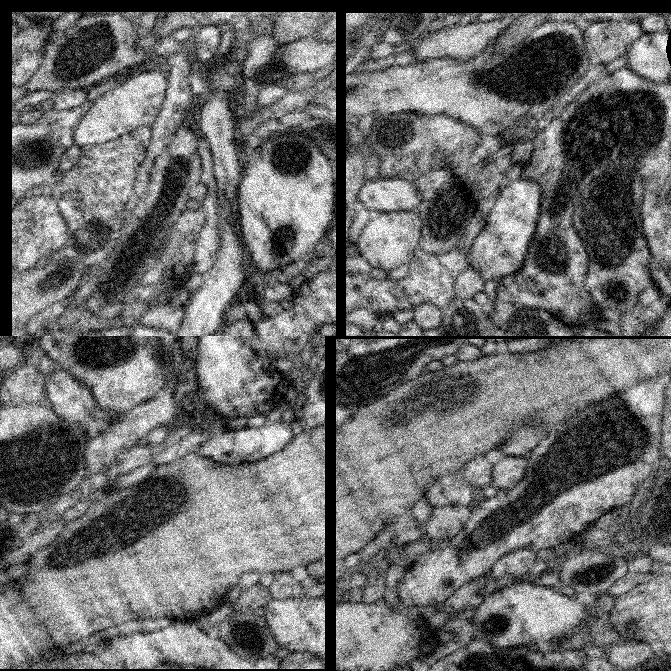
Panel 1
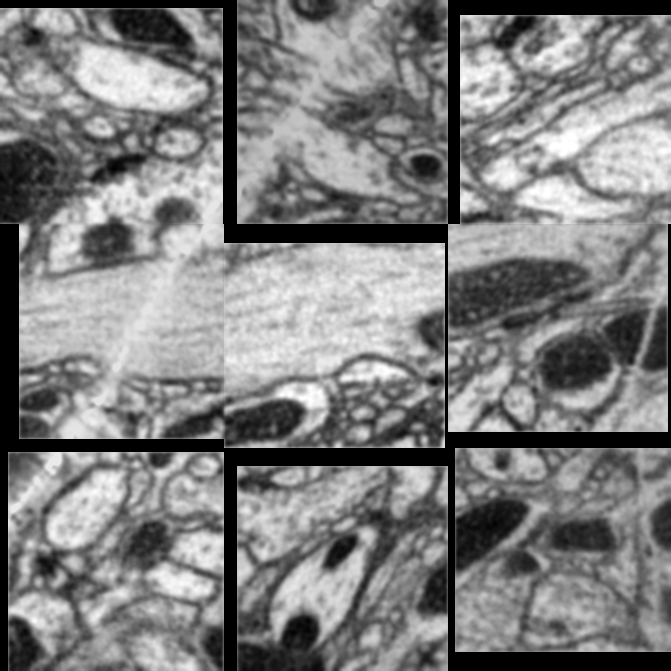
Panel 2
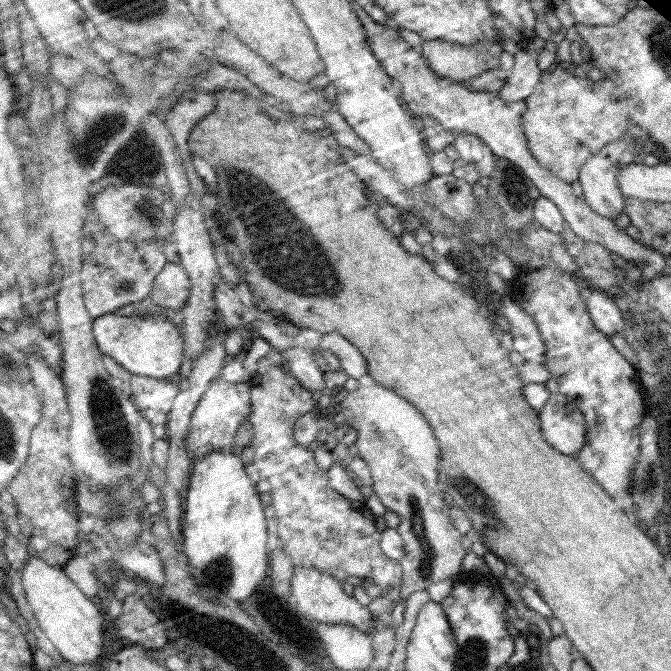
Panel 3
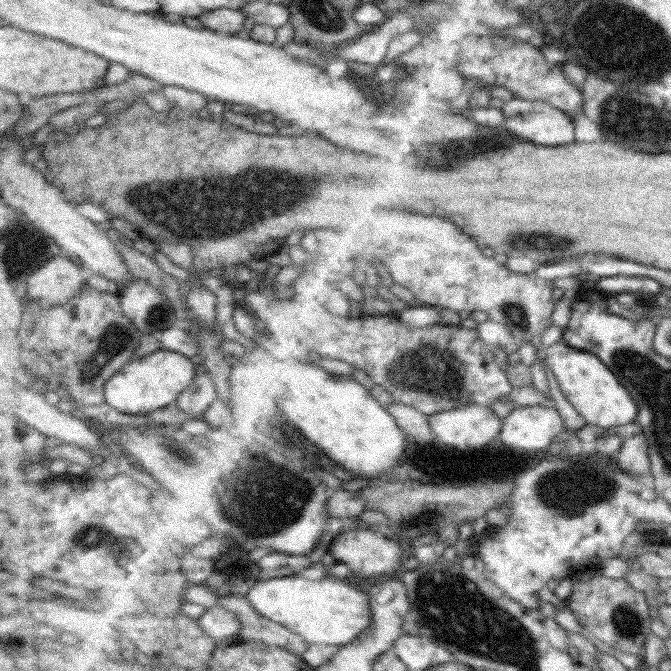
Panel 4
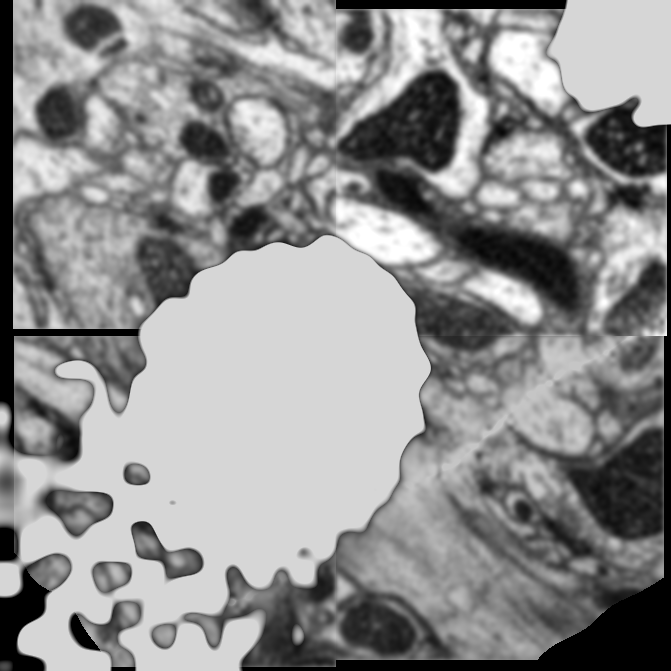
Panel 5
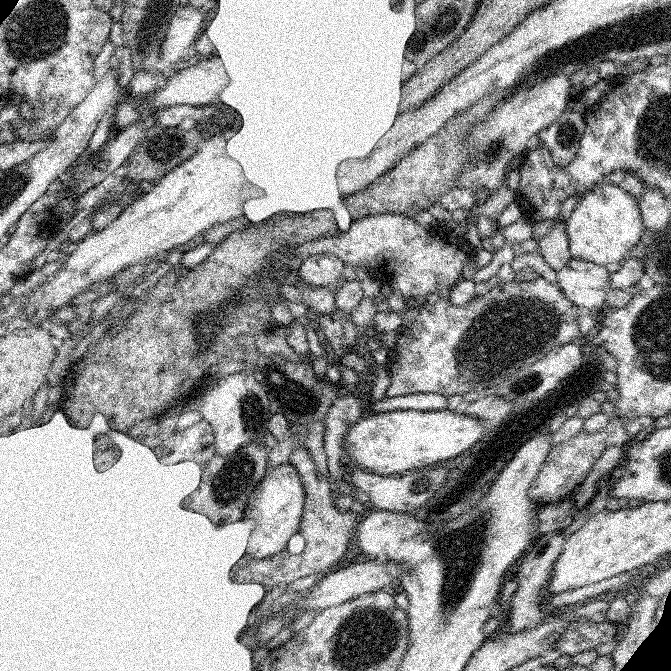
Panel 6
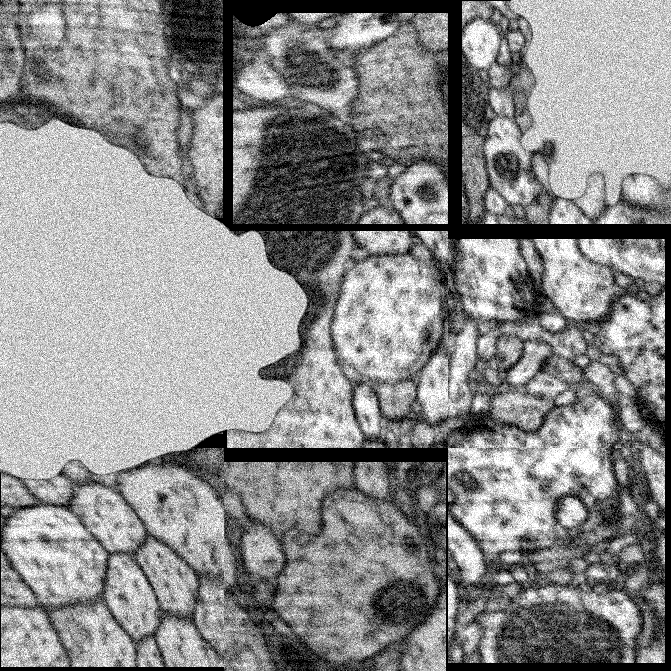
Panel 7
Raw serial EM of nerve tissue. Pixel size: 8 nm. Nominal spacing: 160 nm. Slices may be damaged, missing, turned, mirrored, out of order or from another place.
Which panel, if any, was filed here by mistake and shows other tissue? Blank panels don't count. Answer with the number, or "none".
7

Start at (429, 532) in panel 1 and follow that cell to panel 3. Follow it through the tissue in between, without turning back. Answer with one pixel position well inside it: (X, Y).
(526, 339)

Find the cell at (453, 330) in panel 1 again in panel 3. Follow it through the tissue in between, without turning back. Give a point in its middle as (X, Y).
(396, 442)

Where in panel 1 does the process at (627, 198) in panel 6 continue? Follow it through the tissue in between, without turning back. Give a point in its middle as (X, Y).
(501, 249)

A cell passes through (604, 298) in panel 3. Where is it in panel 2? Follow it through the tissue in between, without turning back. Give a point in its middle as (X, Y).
(180, 142)

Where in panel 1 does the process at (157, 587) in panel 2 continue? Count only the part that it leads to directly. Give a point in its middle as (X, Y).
(386, 195)

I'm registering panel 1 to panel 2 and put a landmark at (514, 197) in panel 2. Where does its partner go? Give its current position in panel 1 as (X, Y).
(167, 642)

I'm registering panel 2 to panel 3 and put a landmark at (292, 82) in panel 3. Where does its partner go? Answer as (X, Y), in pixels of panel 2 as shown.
(591, 193)

